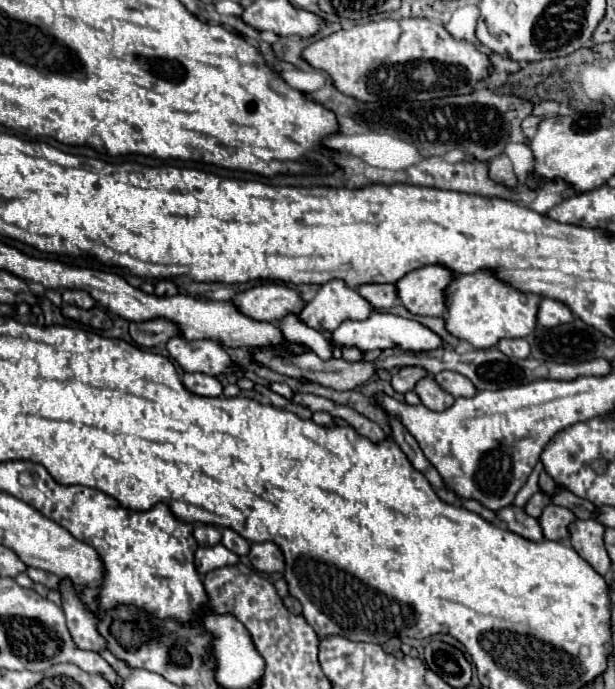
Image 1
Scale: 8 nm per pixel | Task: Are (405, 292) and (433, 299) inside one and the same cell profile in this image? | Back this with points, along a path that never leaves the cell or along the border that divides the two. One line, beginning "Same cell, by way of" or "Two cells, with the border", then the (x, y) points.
Same cell, by way of (427, 296)

